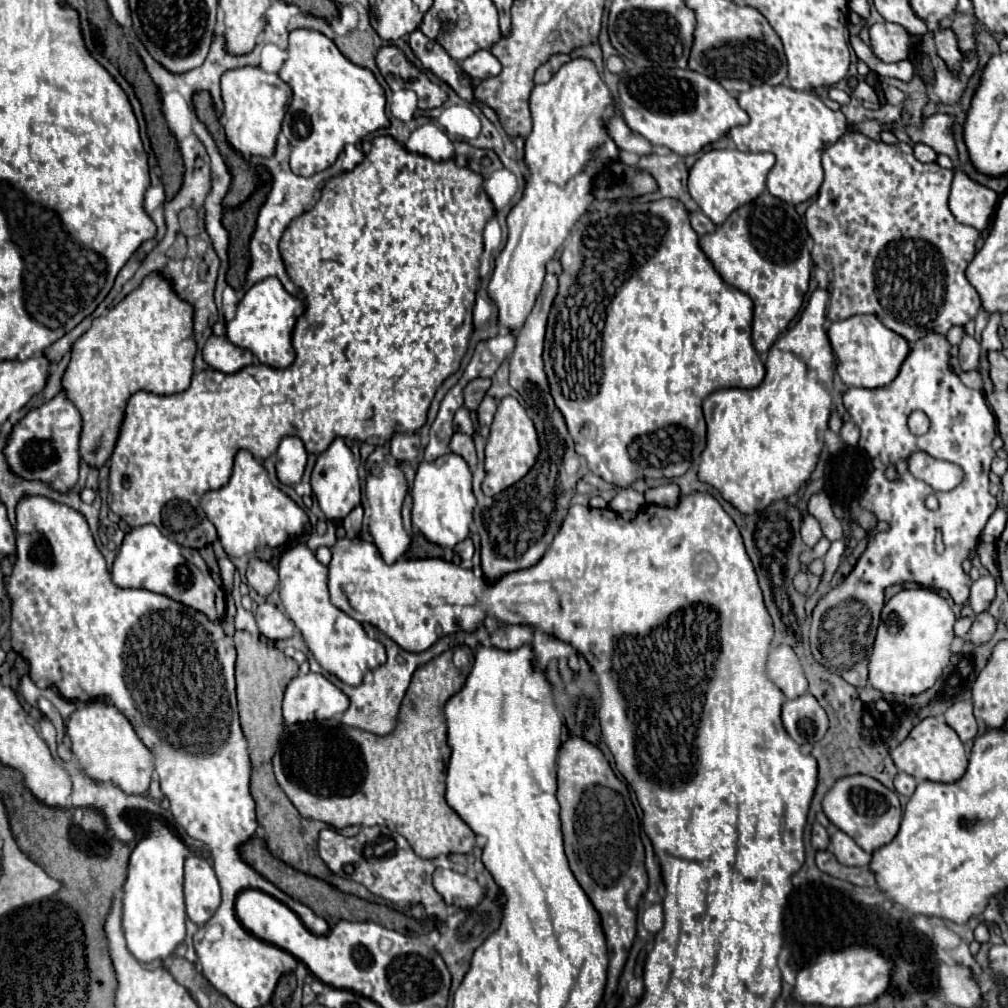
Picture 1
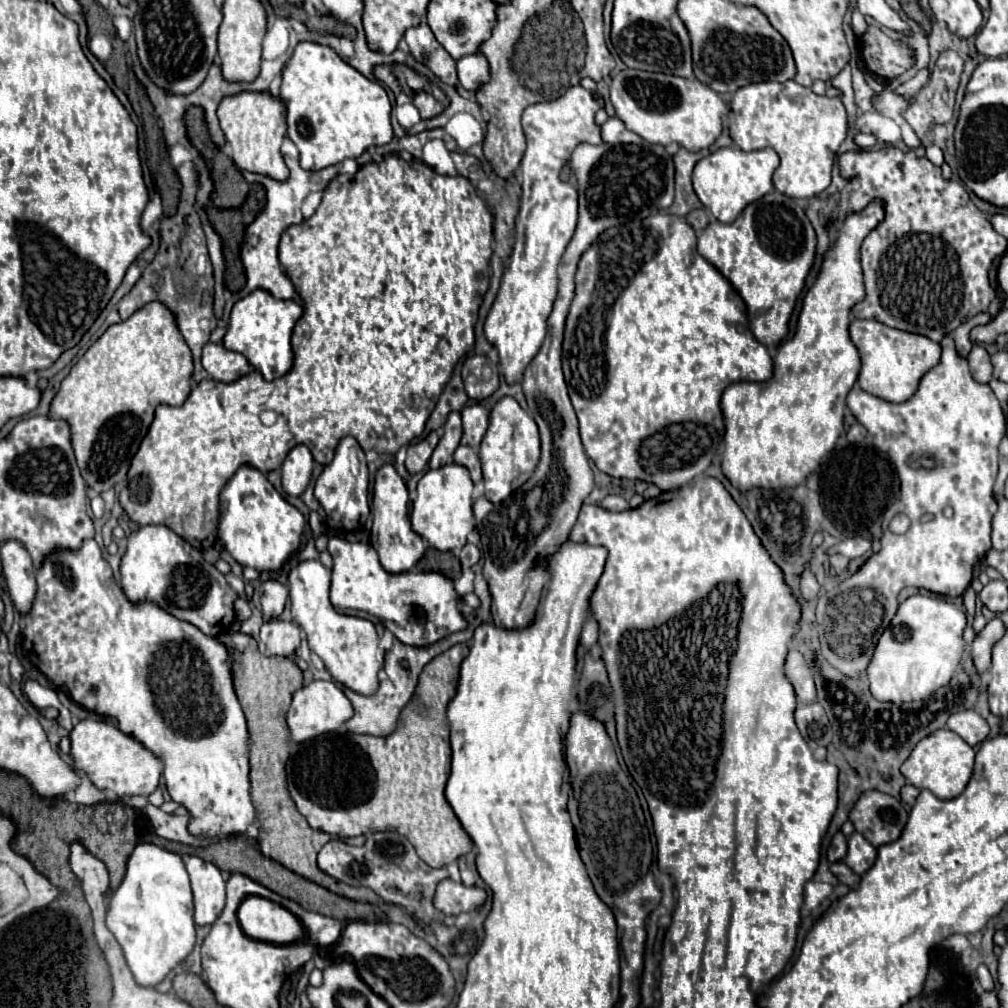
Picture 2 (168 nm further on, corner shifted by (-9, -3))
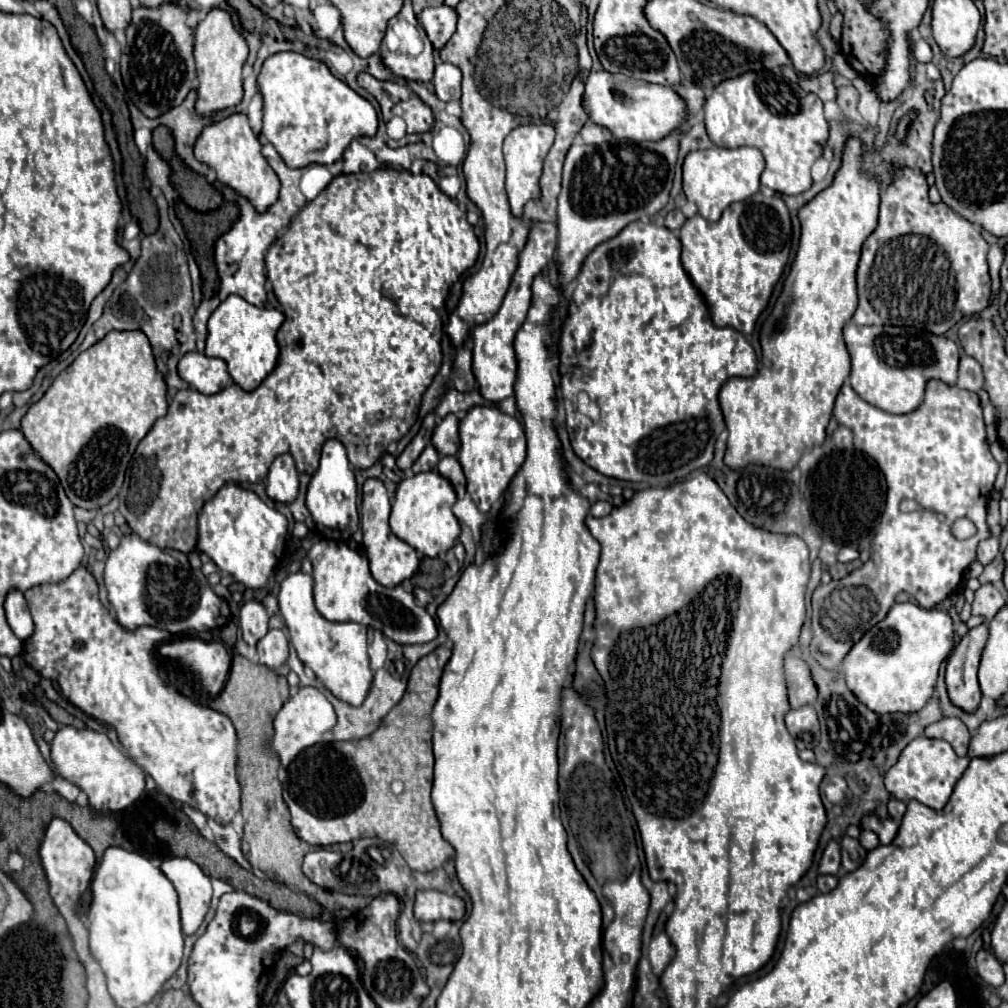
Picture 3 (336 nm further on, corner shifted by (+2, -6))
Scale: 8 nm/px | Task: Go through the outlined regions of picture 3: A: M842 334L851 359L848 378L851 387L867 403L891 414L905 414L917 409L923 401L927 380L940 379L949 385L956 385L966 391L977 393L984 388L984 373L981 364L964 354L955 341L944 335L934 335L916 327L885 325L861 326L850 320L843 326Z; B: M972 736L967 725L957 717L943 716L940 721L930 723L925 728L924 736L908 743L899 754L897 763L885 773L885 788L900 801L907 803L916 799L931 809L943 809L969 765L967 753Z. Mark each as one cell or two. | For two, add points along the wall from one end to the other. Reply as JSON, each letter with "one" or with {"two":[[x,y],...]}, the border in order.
{"A":{"two":[[963,353],[959,357],[957,365],[956,383]]},"B":{"two":[[924,736],[942,738],[959,755],[966,756]]}}

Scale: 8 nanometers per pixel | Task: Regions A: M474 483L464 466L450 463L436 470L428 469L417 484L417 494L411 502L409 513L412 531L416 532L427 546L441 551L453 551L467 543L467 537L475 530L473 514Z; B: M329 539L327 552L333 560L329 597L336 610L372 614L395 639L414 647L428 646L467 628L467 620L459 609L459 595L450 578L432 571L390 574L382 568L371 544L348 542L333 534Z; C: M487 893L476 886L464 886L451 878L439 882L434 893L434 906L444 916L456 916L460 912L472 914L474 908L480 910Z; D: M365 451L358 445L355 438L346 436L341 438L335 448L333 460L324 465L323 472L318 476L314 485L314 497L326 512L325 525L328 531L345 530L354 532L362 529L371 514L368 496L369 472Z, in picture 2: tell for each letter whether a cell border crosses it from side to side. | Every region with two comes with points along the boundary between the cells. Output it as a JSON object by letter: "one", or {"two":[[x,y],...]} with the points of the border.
{"A":"one","B":"one","C":"one","D":"one"}

